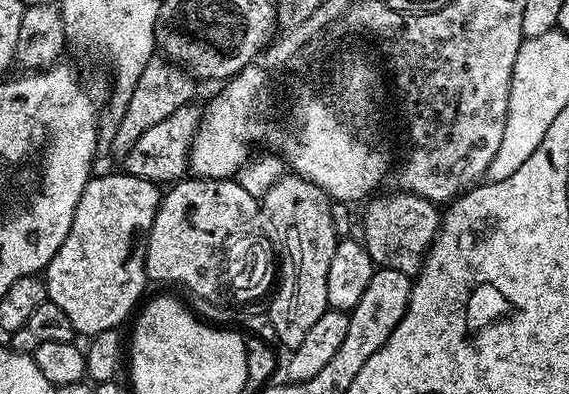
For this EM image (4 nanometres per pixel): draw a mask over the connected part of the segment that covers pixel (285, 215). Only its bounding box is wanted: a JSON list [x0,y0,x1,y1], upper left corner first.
[261,172,337,351]

